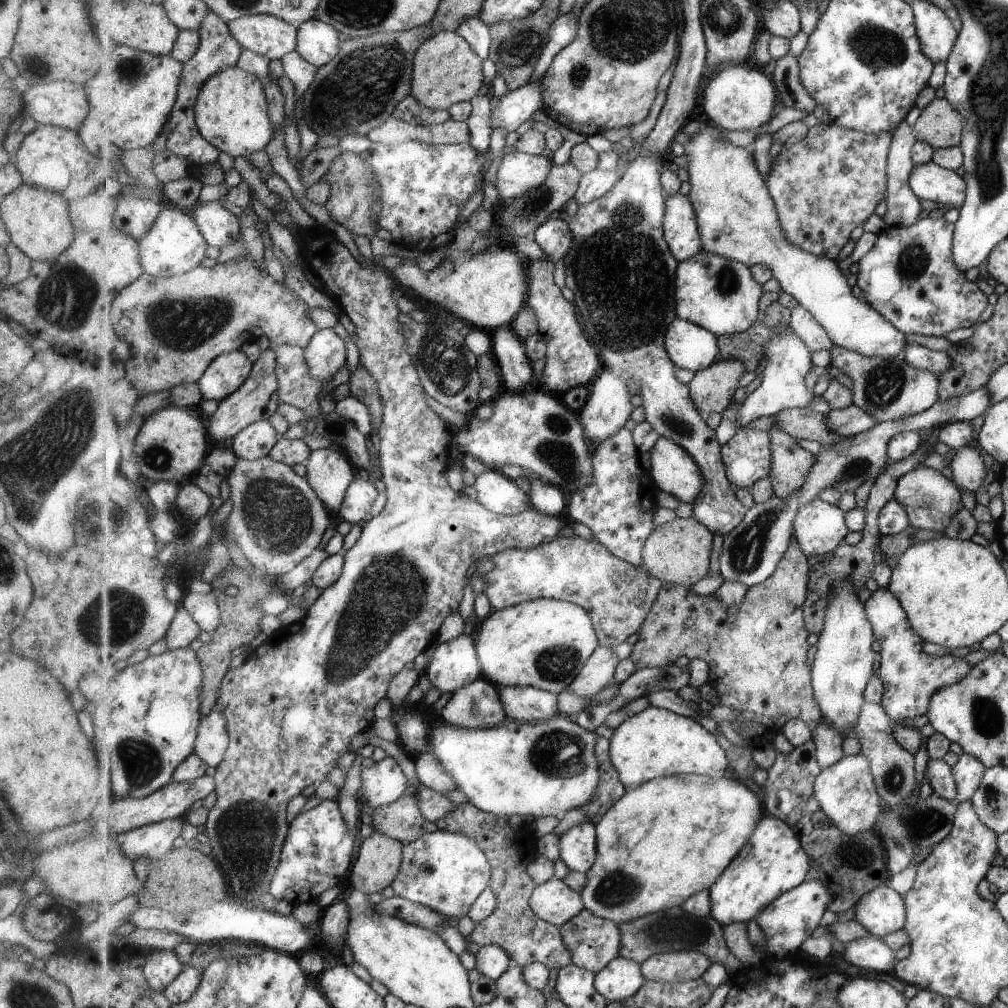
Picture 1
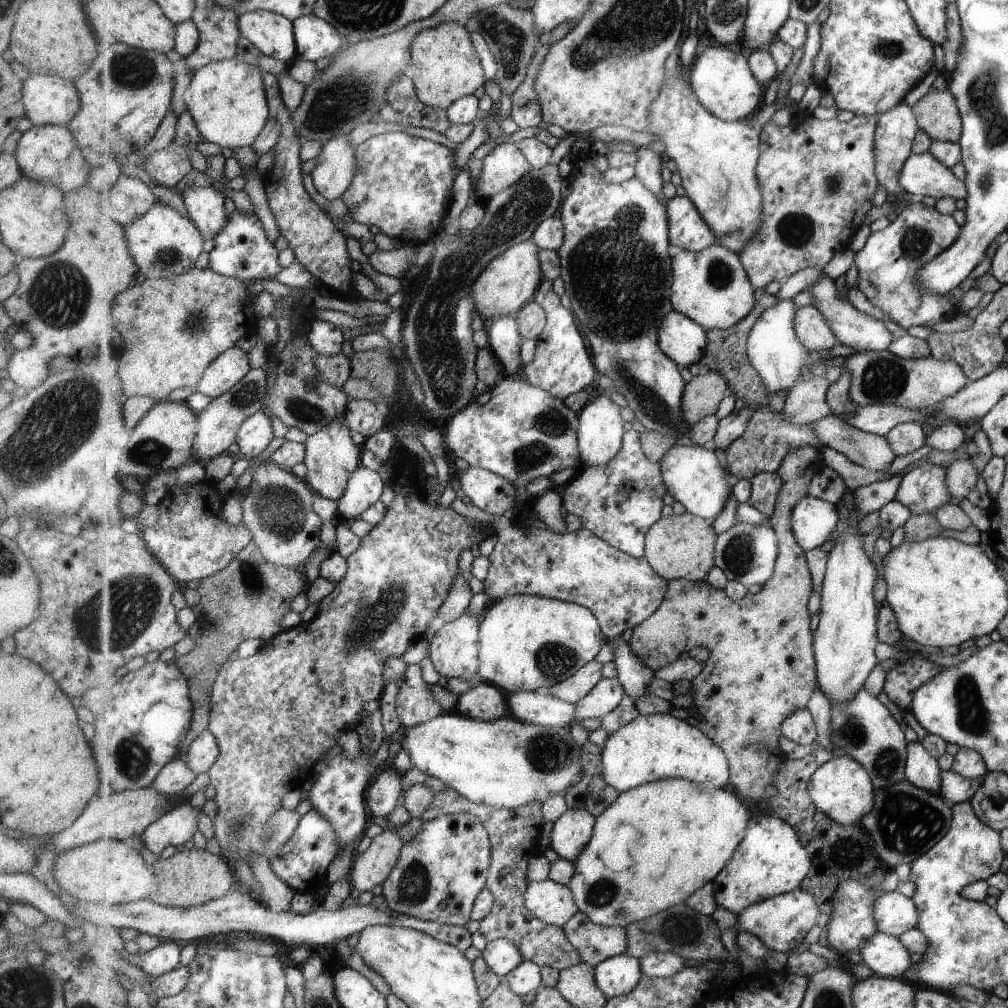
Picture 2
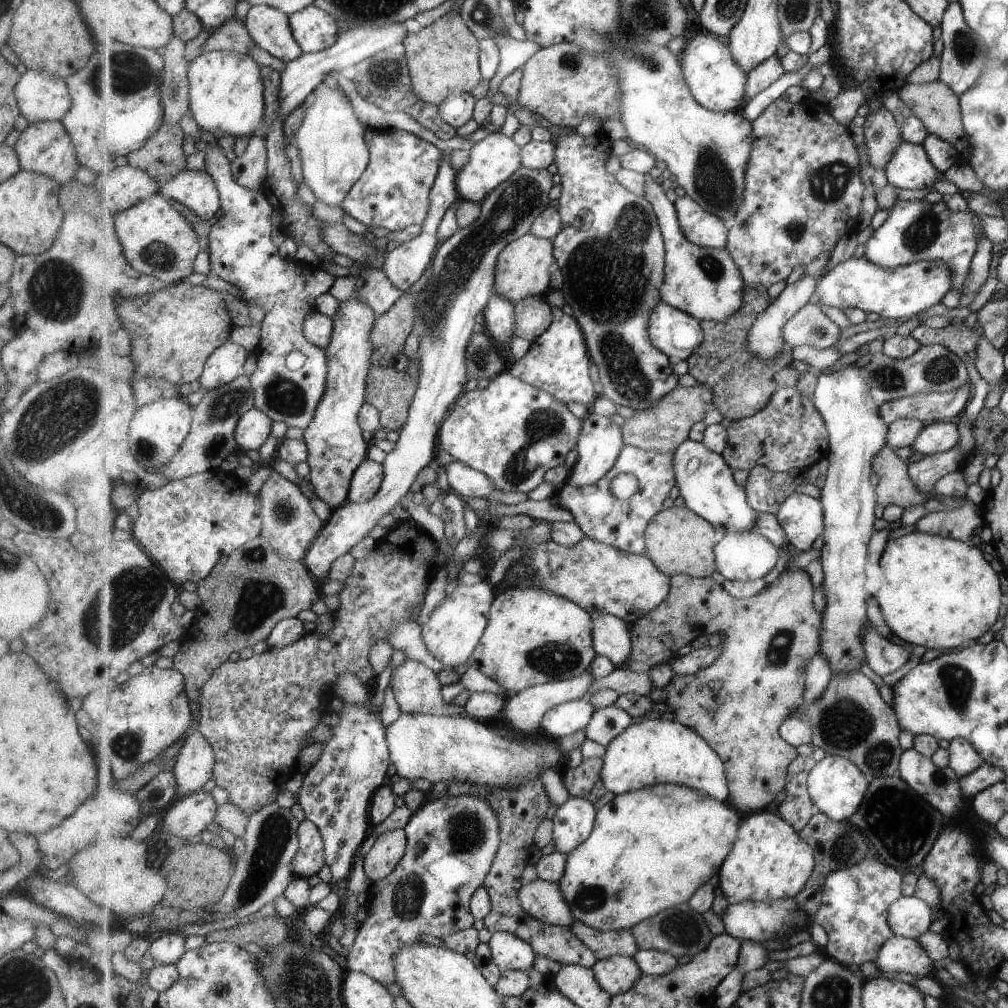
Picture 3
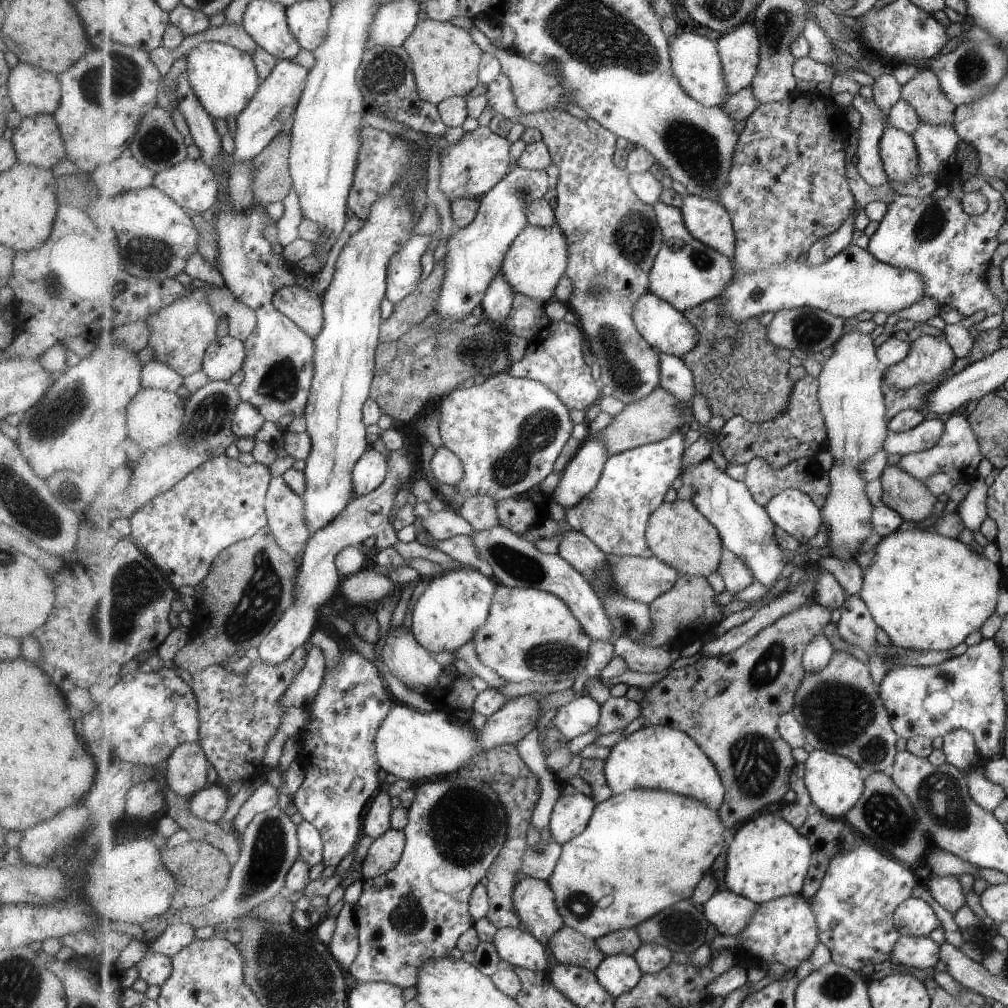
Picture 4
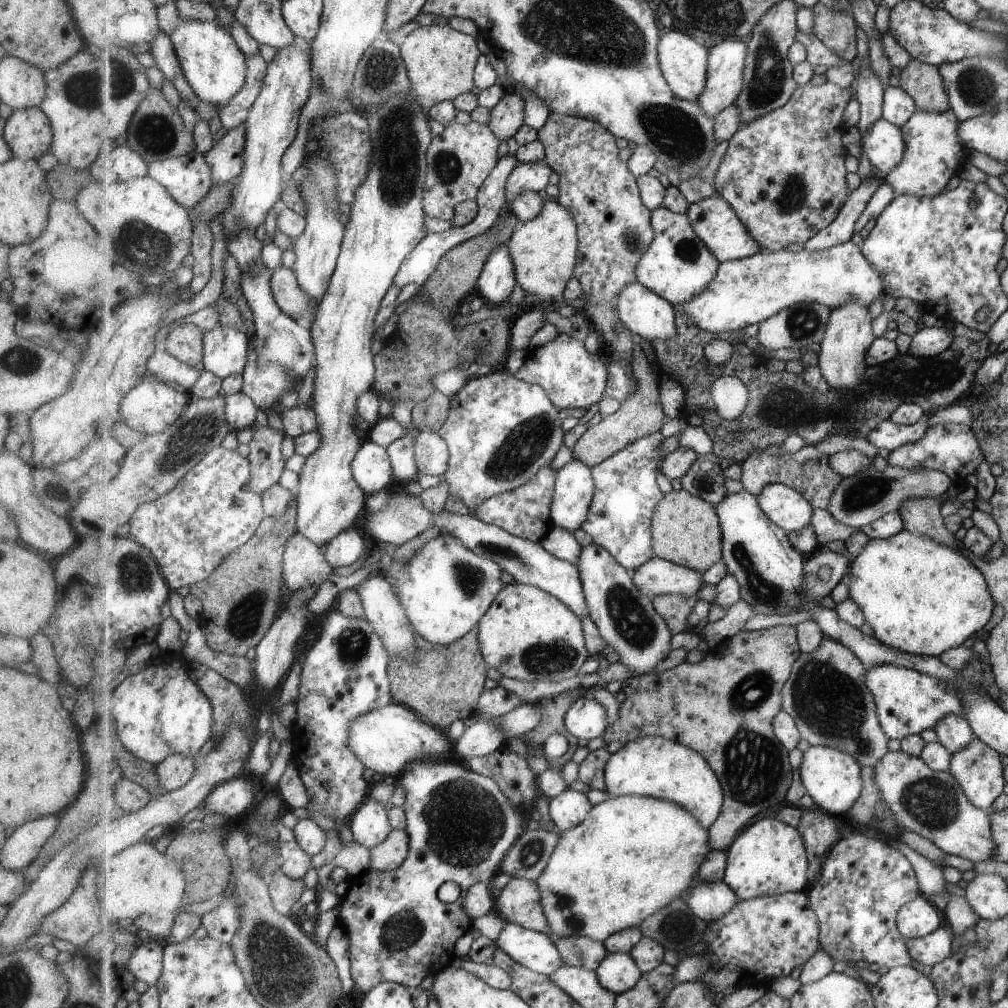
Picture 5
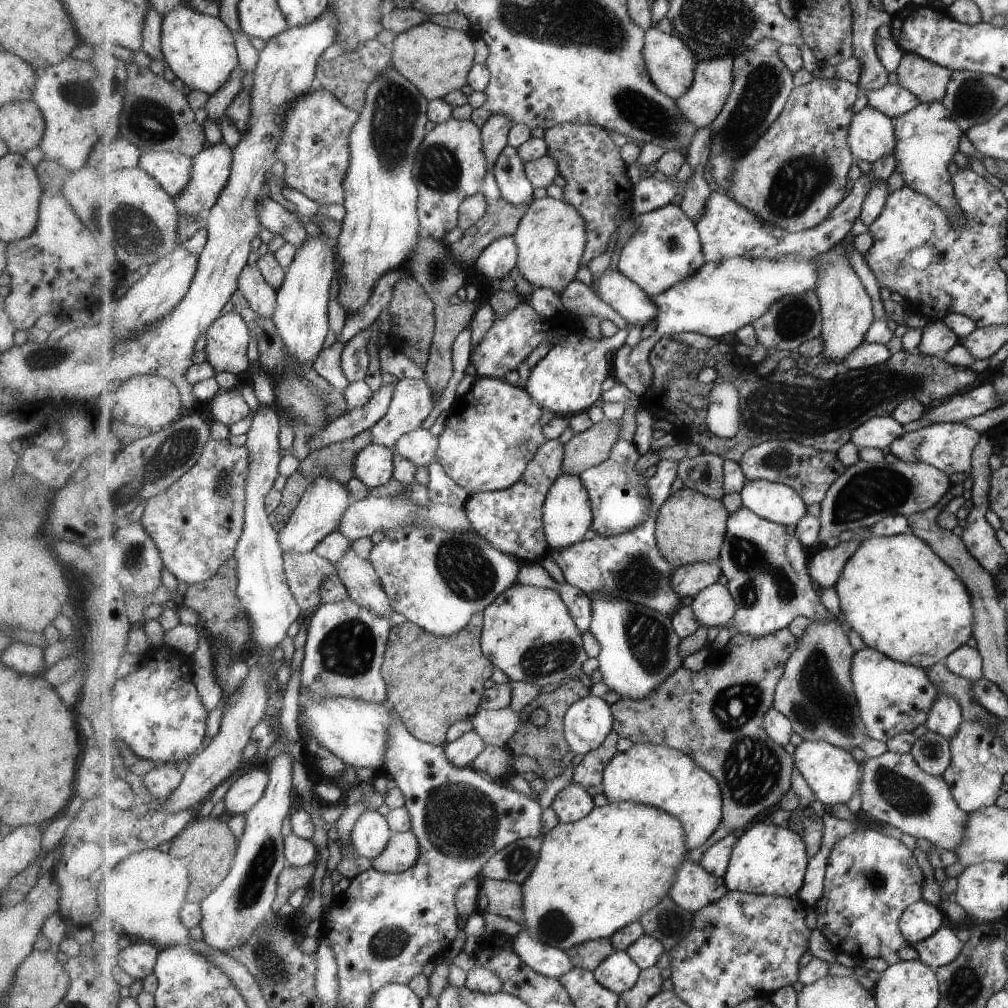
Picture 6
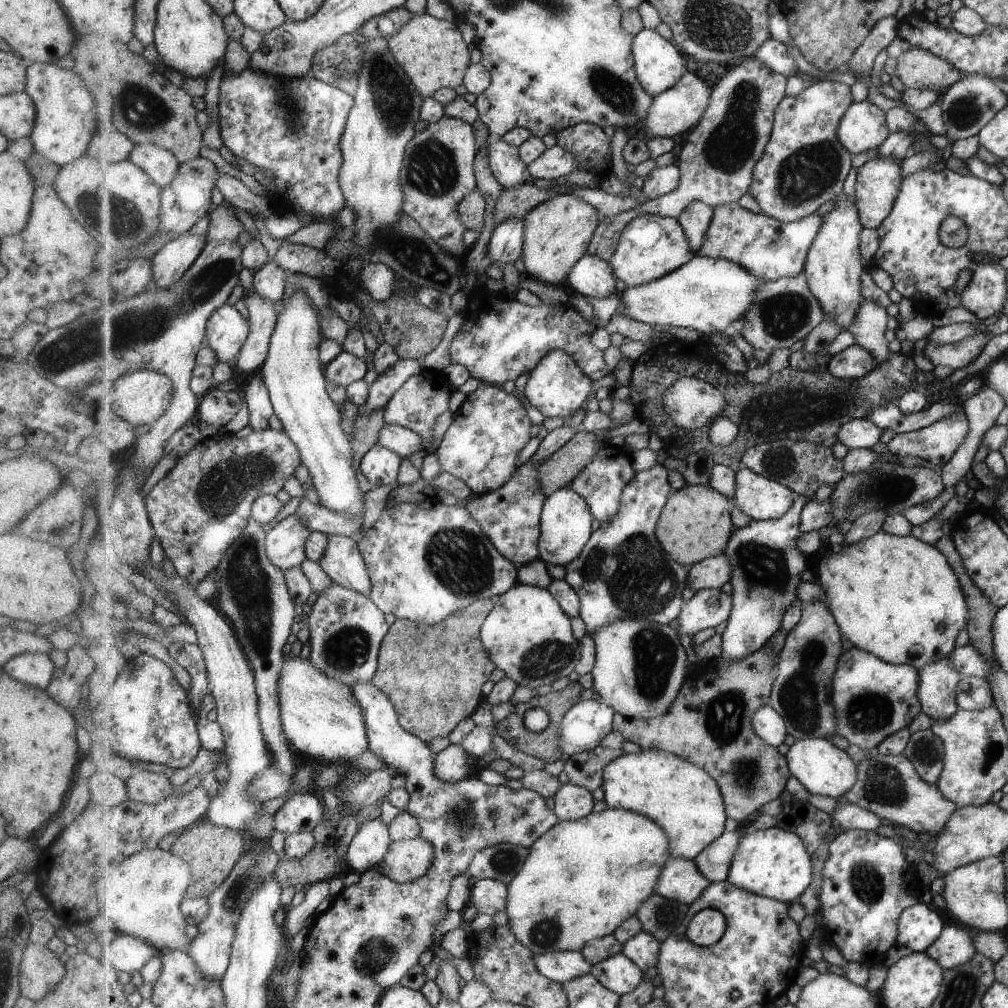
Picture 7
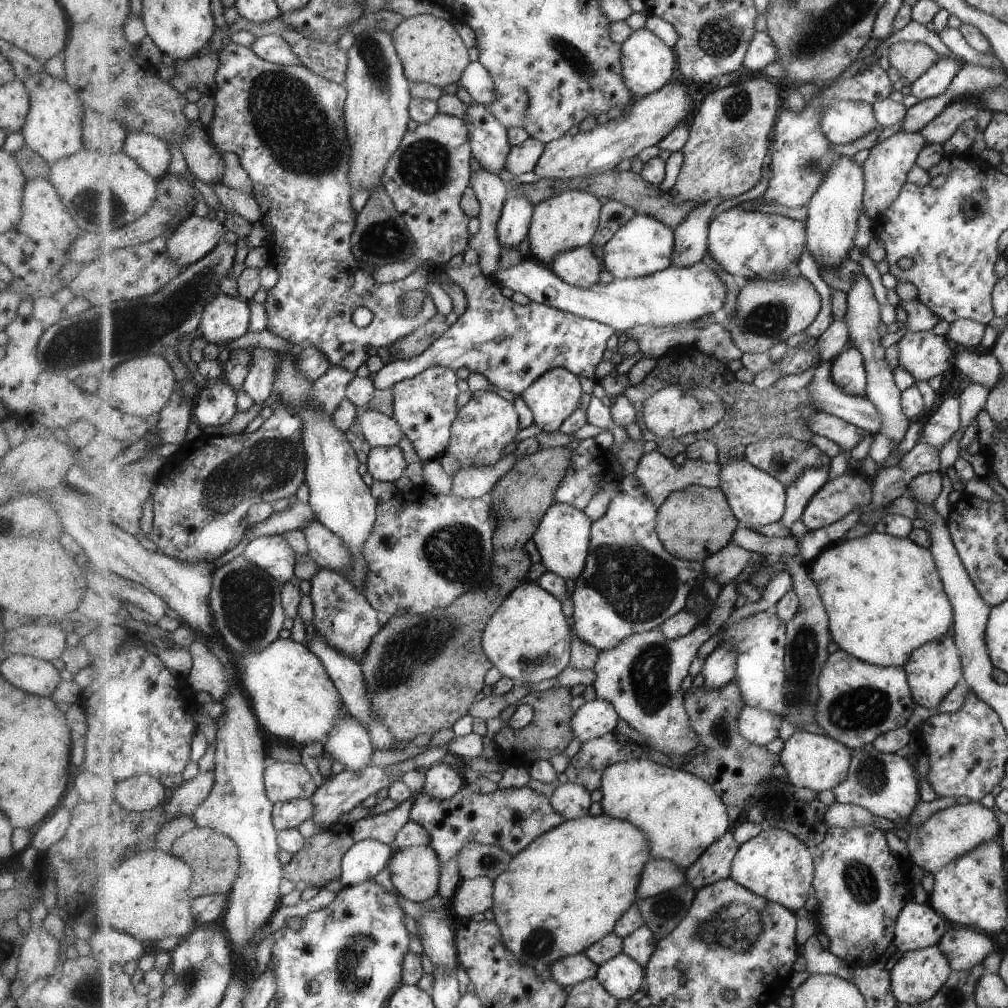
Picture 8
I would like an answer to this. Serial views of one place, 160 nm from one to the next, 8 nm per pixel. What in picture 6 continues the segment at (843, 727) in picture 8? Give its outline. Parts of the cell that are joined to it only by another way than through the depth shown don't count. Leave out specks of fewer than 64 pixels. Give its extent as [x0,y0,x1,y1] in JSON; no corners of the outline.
[852,646,939,743]

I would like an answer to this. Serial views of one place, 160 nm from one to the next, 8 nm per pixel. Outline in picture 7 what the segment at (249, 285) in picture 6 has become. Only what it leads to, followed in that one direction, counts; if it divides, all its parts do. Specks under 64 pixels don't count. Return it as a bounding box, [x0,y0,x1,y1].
[235,288,278,372]

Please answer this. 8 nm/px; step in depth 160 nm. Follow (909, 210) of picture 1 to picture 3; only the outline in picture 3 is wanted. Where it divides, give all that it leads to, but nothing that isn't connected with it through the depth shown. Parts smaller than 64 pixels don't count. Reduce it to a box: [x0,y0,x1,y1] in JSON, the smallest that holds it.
[863,107,904,170]

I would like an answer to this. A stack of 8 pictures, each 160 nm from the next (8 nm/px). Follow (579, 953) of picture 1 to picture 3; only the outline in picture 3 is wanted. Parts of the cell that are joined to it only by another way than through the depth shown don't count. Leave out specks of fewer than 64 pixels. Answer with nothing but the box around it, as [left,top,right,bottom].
[572,921,640,959]

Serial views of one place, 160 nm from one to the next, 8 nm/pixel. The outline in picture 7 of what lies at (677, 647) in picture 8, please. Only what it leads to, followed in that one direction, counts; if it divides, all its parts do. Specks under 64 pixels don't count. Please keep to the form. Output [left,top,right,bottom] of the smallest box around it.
[591,621,690,719]

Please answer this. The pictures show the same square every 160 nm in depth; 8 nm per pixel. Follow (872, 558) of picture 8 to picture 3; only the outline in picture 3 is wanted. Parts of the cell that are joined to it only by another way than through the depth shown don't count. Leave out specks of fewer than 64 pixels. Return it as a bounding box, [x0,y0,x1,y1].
[877,531,1001,652]

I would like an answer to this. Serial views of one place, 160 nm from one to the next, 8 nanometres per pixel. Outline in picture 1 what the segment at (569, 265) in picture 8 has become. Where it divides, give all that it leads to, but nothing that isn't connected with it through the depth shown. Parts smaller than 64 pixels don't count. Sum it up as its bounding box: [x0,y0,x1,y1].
[666,317,720,373]

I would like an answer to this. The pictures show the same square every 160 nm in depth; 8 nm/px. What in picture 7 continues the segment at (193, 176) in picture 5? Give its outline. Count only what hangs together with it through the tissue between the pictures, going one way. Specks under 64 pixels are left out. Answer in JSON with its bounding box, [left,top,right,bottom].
[129,143,182,187]

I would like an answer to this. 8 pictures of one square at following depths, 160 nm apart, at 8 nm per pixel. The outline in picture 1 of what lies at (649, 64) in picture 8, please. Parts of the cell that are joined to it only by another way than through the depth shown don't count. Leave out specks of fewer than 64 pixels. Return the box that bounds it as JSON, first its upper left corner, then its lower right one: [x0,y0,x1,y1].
[701,64,779,130]

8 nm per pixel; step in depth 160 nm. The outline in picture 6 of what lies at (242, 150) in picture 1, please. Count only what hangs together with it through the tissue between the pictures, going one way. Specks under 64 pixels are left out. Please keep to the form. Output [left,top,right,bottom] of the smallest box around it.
[162,2,239,95]

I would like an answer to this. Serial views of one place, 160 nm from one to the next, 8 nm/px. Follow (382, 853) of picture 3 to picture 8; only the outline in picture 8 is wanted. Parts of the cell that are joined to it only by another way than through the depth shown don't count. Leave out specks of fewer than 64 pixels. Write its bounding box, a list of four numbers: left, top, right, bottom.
[388,844,442,902]

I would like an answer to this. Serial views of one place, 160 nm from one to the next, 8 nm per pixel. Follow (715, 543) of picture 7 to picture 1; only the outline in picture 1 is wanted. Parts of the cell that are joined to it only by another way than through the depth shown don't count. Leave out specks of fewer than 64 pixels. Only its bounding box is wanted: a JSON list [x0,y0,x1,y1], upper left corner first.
[644,516,714,586]

